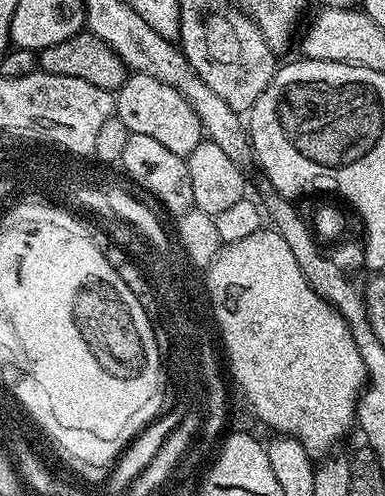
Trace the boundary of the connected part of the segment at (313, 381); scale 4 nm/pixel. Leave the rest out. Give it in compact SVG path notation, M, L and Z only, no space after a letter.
M263 228L252 232L244 240L236 240L223 245L218 258L211 264L210 269L214 272L211 277L211 285L214 290L214 302L217 302L218 314L221 315L222 326L225 326L226 340L229 342L231 355L229 356L229 377L234 377L236 385L242 389L246 397L245 405L254 411L254 414L263 427L271 426L274 432L287 438L300 440L304 448L311 456L326 456L330 450L346 433L350 426L355 425L358 413L358 398L362 394L362 387L366 385L366 369L364 362L360 360L360 352L356 349L356 342L352 340L352 334L341 314L337 314L304 280L304 272L300 272L300 264L296 264L296 256L292 256L292 248L288 248L284 236L280 236L273 228Z

